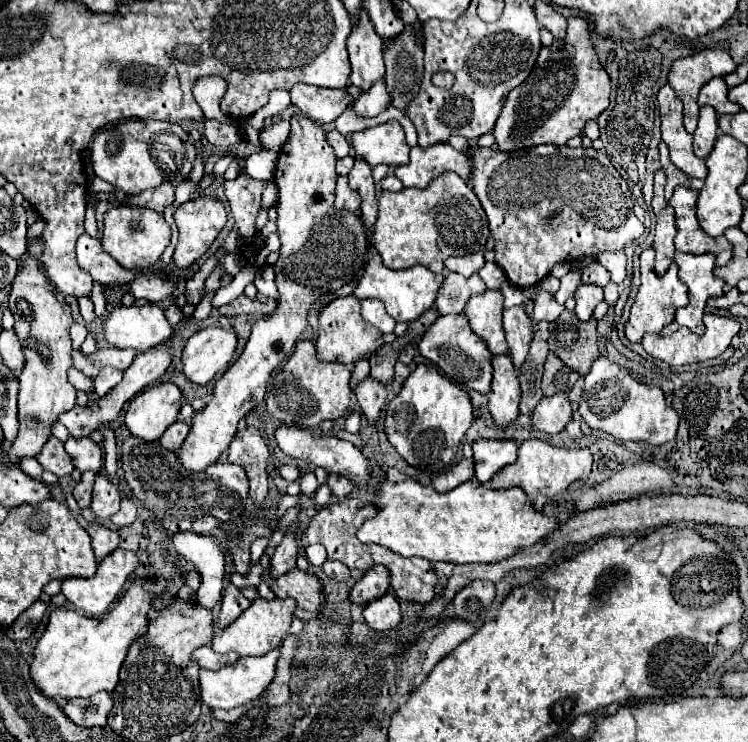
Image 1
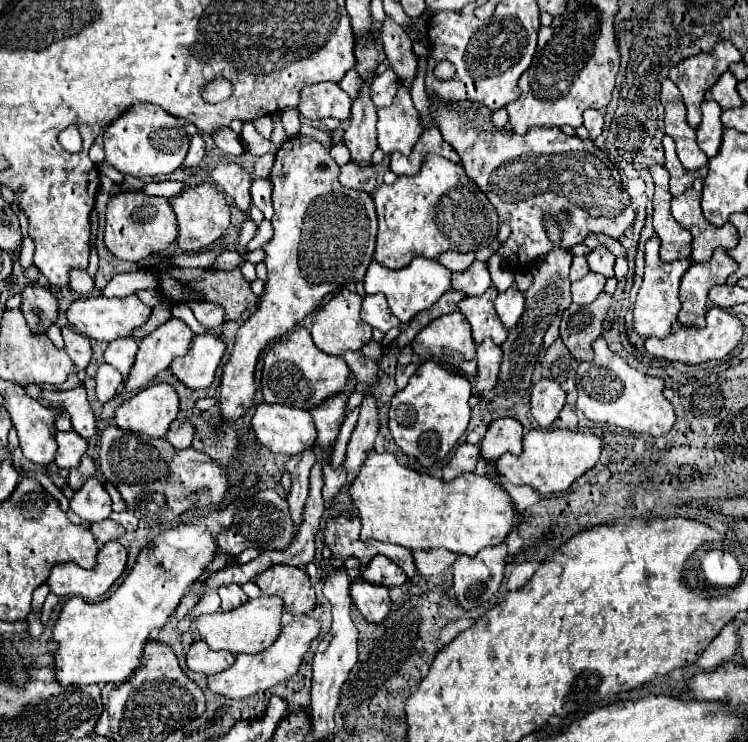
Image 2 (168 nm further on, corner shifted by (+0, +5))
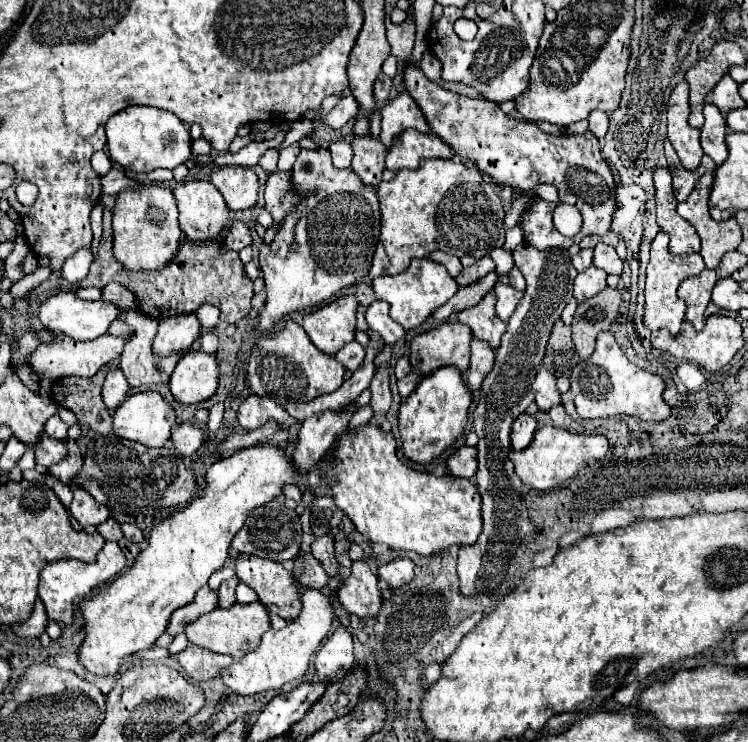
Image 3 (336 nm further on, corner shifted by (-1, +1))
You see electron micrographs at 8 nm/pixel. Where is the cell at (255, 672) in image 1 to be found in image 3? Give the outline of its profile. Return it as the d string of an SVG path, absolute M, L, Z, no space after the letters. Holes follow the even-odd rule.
M312 586L304 588L300 598L302 598L304 608L302 608L298 618L294 618L282 630L272 630L270 628L262 636L262 642L260 642L260 646L256 646L256 650L248 652L244 658L236 660L230 668L226 668L220 674L224 684L234 694L252 696L252 694L258 694L258 692L264 692L264 690L278 690L284 684L304 676L304 672L308 668L308 662L310 662L310 656L318 650L318 646L322 644L322 640L326 638L326 634L330 630L334 612L332 612L330 598L326 594L322 594L318 588L312 588Z

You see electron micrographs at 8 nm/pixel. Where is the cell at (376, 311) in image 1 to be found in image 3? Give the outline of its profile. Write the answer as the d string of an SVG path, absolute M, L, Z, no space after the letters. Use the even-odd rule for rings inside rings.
M374 300L368 310L366 310L366 322L368 326L378 332L384 342L388 344L396 344L406 332L404 328L400 328L400 324L396 324L390 314L388 314L388 302L380 302L380 300Z

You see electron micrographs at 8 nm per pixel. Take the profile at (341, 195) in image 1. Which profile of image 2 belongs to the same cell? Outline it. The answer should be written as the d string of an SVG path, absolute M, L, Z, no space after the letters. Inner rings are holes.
M349 160L345 166L341 166L341 184L355 188L355 190L365 190L365 192L373 192L377 188L377 166L371 162L367 166L359 166L355 160Z

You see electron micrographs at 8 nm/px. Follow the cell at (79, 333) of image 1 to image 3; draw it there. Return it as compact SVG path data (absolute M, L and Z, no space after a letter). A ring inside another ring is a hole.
M56 332L54 336L56 336L56 340L52 340L48 344L40 344L32 354L34 370L42 378L50 378L54 382L64 376L84 376L84 378L94 376L104 364L116 360L122 352L122 346L126 344L126 338L118 338L118 336L110 336L110 334L104 334L92 342L72 340L70 336L64 336L62 332Z

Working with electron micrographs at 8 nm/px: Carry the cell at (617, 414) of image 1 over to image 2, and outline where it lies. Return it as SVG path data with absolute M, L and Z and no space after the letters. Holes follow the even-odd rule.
M599 336L593 342L595 356L591 362L581 362L577 368L577 408L593 422L605 422L649 436L663 436L675 422L671 402L663 396L663 380L647 376L631 368L623 358L611 352Z

